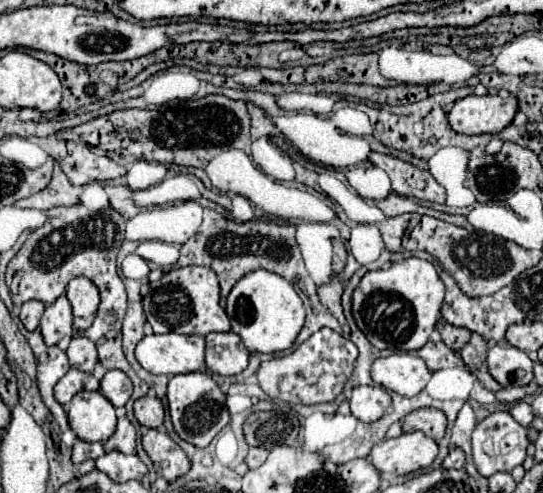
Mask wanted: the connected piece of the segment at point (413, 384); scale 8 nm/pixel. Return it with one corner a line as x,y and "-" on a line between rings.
392,353
388,357
378,357
370,369
370,375
378,385
400,395
414,397
424,389
432,371
420,357
410,353

